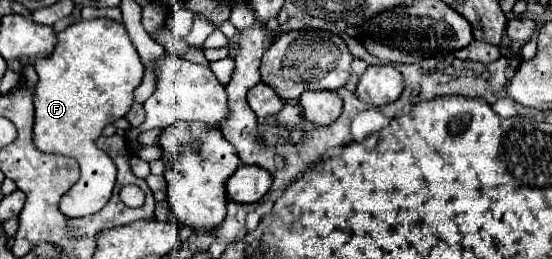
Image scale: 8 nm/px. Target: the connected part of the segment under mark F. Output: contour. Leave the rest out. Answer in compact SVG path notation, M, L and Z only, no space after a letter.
M90 19L78 21L58 33L58 45L49 56L39 55L36 59L38 83L34 93L34 143L38 151L58 153L74 157L80 163L82 175L71 189L62 197L59 210L68 217L84 217L100 211L114 189L116 181L116 165L104 151L96 147L96 139L102 135L102 129L116 119L124 117L132 107L132 93L142 83L144 65L140 61L138 51L134 49L126 29L122 23L112 19Z

